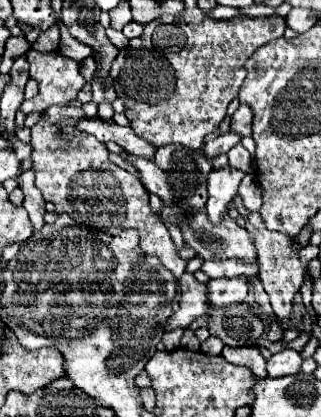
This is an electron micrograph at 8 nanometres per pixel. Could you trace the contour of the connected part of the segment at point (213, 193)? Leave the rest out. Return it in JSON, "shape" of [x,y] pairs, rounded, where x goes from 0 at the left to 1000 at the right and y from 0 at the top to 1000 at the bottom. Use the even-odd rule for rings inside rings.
{"shape":[[[713,396],[688,405],[664,405],[645,424],[645,511],[664,535],[682,535],[695,516],[707,516],[713,492],[726,487],[726,472],[745,453],[745,439],[757,429],[757,410],[726,405]]]}

